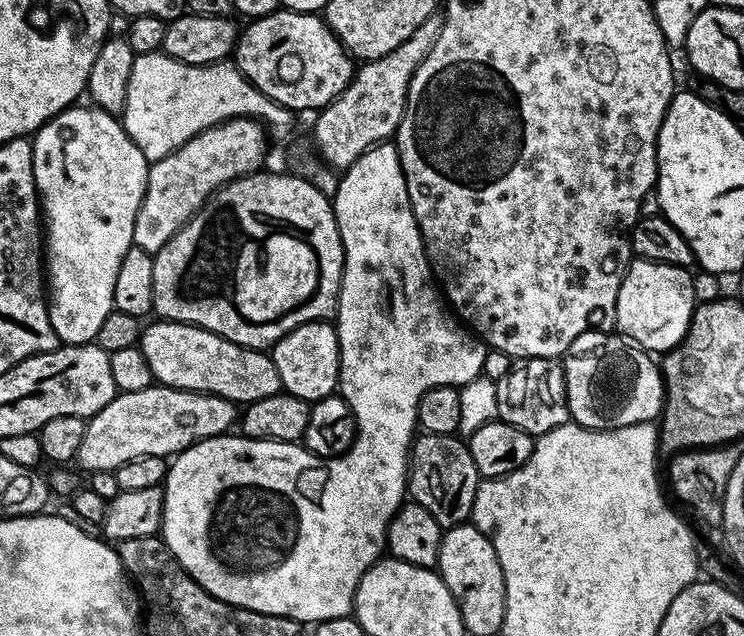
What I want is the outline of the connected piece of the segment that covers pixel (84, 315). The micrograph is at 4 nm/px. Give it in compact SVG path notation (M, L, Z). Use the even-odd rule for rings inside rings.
M73 106L64 112L59 112L53 120L47 120L34 134L32 140L32 161L34 162L34 182L42 209L42 220L46 225L46 292L50 299L47 301L50 314L50 326L54 326L57 341L64 344L90 344L95 341L98 334L98 326L102 326L106 314L113 312L112 299L114 298L114 278L118 278L118 266L122 266L122 258L126 258L126 250L134 247L134 222L140 209L140 203L146 190L148 181L148 169L150 162L134 146L134 142L126 134L123 123L113 113L103 112L98 107L87 106L80 108Z

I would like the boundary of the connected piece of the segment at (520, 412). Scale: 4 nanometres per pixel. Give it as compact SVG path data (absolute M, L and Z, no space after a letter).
M520 358L513 363L506 378L496 381L498 417L518 430L526 430L533 438L569 423L564 366L556 358Z

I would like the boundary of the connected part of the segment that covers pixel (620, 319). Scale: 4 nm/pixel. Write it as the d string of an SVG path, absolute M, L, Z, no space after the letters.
M633 259L618 290L614 319L619 335L649 353L667 354L680 343L692 325L694 297L693 273L686 268L659 264L653 260Z

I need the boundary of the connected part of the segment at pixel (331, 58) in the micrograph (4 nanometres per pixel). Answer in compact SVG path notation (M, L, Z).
M277 10L271 12L268 16L257 16L249 24L252 25L250 25L245 32L243 29L243 31L239 33L234 49L234 63L255 88L262 94L266 94L270 97L275 104L280 104L283 108L289 110L297 110L296 108L313 108L313 110L319 110L325 108L327 104L332 103L332 101L347 88L348 83L352 80L354 75L353 57L342 47L339 38L328 29L328 24L324 21L323 15L315 12L289 12L287 10Z

